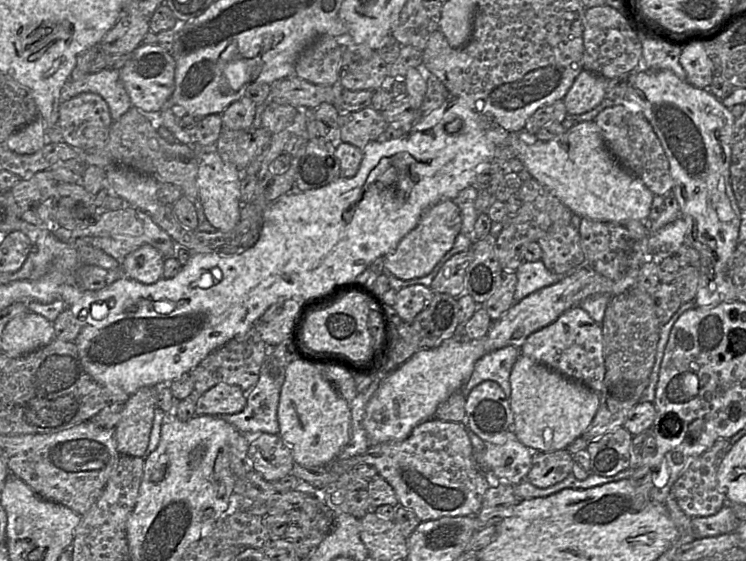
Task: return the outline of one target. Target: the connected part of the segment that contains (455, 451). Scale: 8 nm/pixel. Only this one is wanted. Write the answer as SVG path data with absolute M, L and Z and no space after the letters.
M432 418L416 426L401 442L371 445L362 454L320 466L328 467L335 482L360 463L375 467L377 474L394 489L399 506L413 511L421 522L442 517L476 516L490 487L487 473L476 461L467 427L461 422Z

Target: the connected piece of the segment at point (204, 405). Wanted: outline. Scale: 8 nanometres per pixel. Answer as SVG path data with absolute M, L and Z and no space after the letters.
M219 383L196 401L196 415L221 415L241 412L247 404L246 392L238 386Z

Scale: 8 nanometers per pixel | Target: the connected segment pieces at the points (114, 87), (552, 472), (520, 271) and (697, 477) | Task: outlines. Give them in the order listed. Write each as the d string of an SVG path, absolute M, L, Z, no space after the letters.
M103 69L87 74L77 81L69 79L61 91L60 102L68 101L84 92L100 95L107 102L113 121L118 120L132 106L118 69Z
M566 449L553 452L532 451L532 466L526 480L538 488L551 487L571 473L573 455Z
M541 260L524 261L516 270L517 283L514 302L521 301L529 294L557 283L566 274L556 274L549 271Z
M718 439L712 447L697 457L674 483L670 493L688 517L711 516L725 505L725 497L718 490L717 469L730 447L729 439Z

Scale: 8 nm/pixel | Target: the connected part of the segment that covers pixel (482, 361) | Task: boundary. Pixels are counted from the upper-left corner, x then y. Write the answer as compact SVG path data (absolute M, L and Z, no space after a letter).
M509 345L481 357L474 365L469 381L461 389L463 395L467 397L474 387L491 380L501 386L509 402L510 373L520 355L520 349Z

